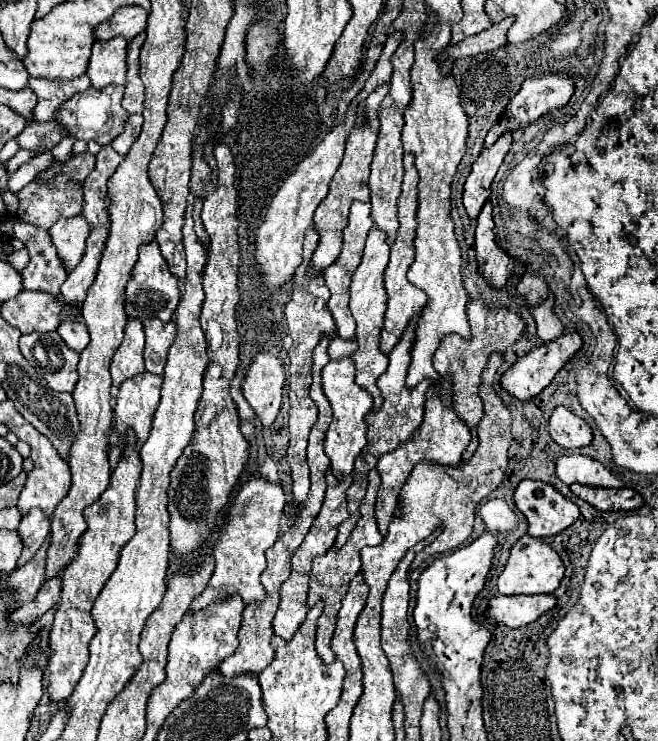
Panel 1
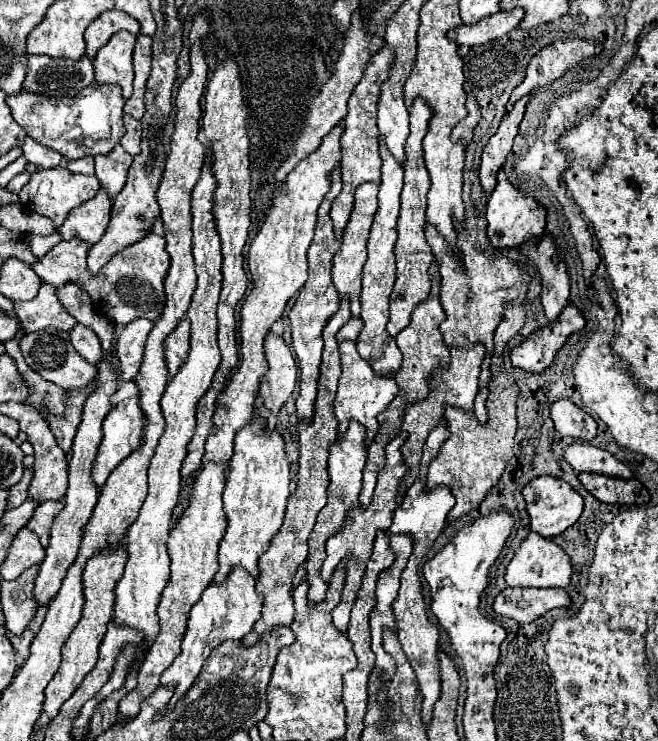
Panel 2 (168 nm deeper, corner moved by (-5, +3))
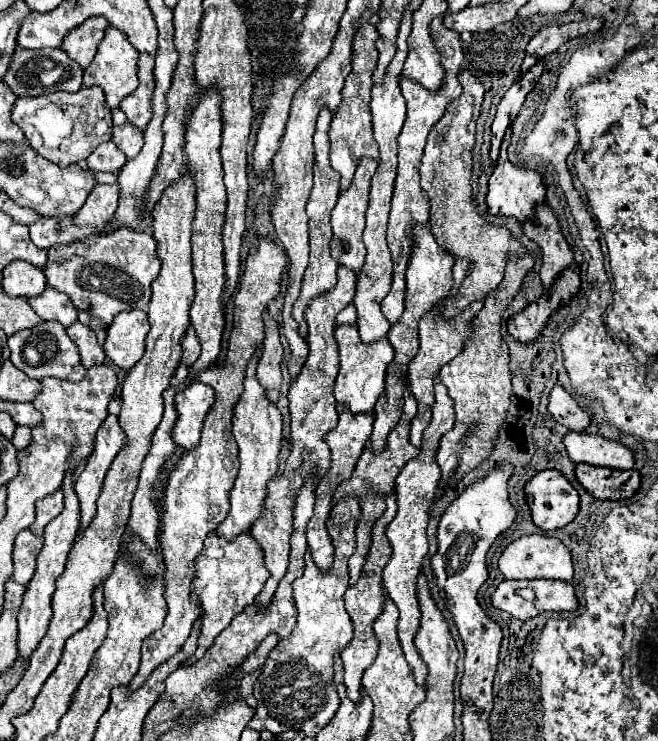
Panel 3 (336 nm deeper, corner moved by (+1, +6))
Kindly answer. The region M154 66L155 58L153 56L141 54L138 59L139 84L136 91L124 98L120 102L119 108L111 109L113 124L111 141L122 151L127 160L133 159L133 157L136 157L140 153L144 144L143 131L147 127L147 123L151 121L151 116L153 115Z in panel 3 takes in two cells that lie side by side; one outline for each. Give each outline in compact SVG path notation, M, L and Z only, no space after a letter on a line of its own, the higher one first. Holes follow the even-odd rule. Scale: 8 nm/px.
M141 54L138 59L139 84L131 95L124 98L119 109L126 114L128 123L144 131L153 115L152 98L155 88L154 75L155 58L148 54Z
M119 108L111 109L112 137L111 141L122 151L127 160L133 159L140 153L144 144L143 131L128 123L126 114Z

